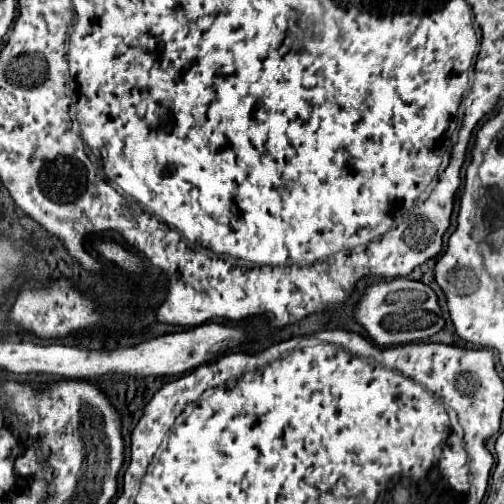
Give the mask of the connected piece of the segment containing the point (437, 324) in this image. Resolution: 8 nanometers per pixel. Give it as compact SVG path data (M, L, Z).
M399 277L393 281L377 281L367 289L357 309L357 321L367 329L367 333L379 347L391 347L403 343L417 343L433 337L445 327L447 315L441 315L439 297L429 285Z

